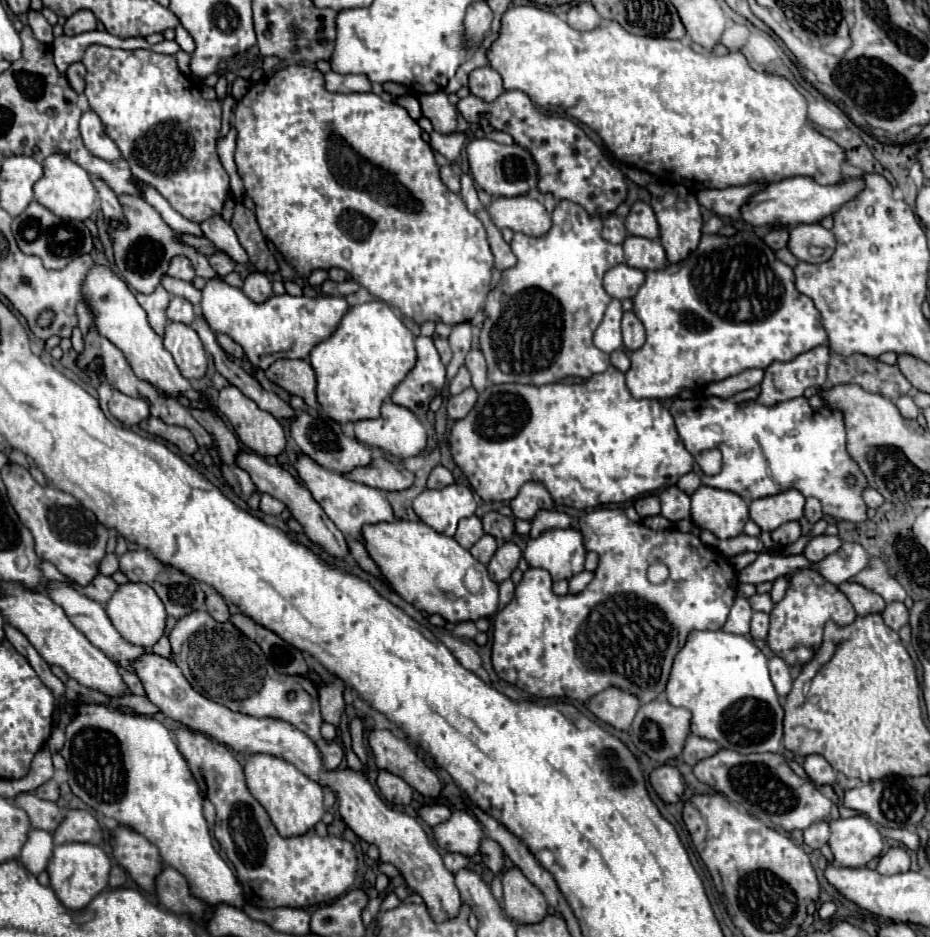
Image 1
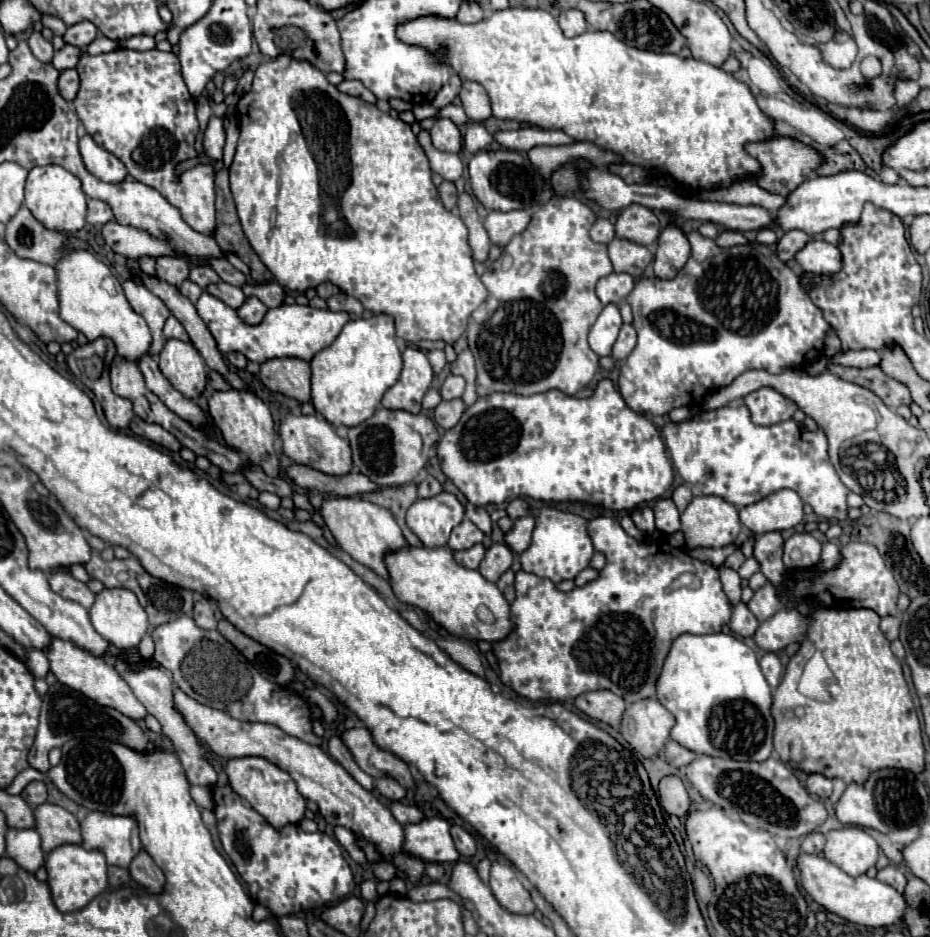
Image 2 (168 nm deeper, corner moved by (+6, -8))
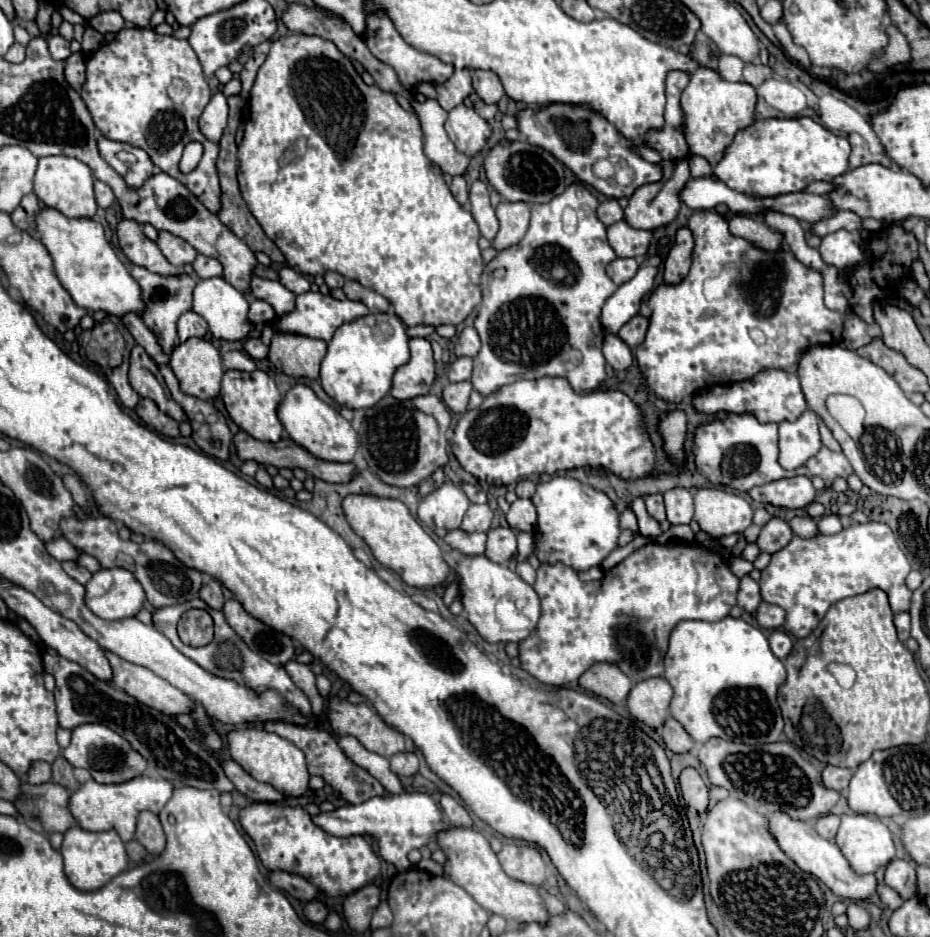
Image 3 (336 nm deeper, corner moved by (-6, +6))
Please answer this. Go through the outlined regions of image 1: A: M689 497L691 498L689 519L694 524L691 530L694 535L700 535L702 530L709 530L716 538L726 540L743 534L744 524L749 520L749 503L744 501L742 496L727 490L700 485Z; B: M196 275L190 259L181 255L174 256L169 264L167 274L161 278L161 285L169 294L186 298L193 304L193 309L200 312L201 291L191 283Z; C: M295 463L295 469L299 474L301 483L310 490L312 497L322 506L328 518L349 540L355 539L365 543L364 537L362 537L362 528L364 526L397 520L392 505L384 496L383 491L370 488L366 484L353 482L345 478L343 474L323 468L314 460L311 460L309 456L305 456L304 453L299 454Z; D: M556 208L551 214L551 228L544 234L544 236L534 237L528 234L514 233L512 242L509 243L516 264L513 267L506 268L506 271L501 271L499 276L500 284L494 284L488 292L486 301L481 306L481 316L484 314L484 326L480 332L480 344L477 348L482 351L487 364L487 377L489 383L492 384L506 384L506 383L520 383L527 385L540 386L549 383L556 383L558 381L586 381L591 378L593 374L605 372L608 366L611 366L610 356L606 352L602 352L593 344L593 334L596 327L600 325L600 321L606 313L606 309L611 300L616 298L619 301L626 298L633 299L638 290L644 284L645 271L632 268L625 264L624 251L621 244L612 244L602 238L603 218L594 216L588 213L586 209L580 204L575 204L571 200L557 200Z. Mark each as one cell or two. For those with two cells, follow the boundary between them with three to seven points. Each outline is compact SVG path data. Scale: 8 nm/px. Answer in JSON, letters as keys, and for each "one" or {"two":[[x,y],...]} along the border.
{"A":"one","B":{"two":[[167,275],[179,278],[190,282]]},"C":"one","D":{"two":[[624,263],[621,262],[613,265],[602,276],[602,287],[613,298]]}}

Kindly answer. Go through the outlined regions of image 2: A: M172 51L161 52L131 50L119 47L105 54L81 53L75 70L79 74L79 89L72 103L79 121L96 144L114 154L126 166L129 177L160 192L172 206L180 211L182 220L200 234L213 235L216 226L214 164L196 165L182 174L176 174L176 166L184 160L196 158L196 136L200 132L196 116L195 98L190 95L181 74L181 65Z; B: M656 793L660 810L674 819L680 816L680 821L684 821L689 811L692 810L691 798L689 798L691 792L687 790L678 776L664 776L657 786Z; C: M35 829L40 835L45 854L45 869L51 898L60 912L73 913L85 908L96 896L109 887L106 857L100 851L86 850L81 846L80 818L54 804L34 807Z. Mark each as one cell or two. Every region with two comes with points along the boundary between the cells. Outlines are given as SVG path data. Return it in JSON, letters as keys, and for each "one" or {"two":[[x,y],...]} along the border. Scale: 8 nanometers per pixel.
{"A":"one","B":"one","C":{"two":[[80,845],[63,843],[45,855]]}}

